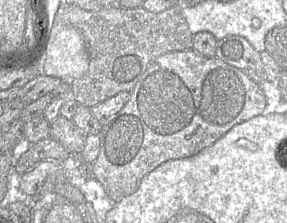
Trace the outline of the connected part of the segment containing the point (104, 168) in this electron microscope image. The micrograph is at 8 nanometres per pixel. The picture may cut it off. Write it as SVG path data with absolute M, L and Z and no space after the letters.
M193 49L172 51L155 58L130 91L130 98L110 121L102 126L100 153L92 163L95 178L107 195L118 202L134 193L149 172L160 164L193 156L228 132L233 126L261 115L266 98L261 86L239 69L217 57L205 57Z

